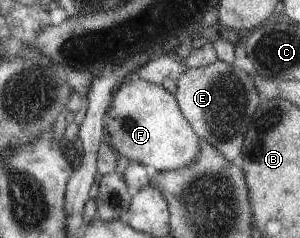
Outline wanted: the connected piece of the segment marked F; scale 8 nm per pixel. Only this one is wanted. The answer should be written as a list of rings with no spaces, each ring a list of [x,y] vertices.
[[[136,75],[116,91],[105,115],[105,128],[107,141],[120,156],[125,156],[130,163],[154,167],[158,172],[187,168],[199,155],[201,138],[182,113],[176,94]]]

